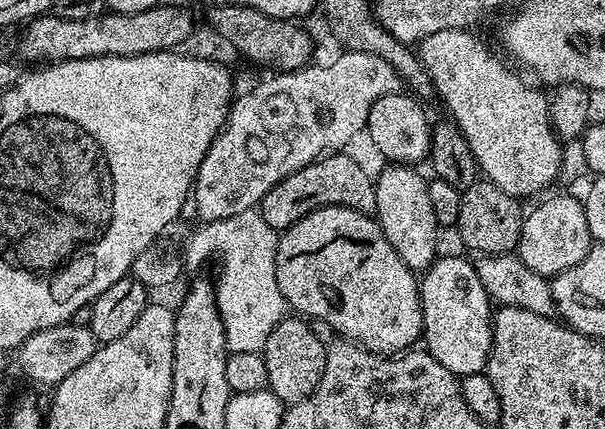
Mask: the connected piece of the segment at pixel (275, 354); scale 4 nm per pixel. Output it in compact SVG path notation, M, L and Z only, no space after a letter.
M285 317L274 327L261 353L267 363L268 388L285 405L301 402L314 393L326 361L326 344L318 339L306 320L294 318Z

